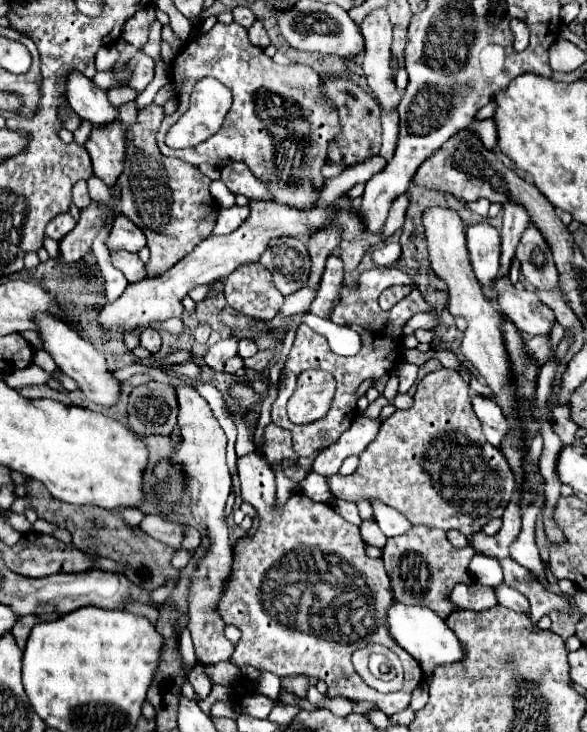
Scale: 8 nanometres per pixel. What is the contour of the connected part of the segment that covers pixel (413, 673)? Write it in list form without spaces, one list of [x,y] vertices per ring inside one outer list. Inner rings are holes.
[[[252,451],[238,457],[240,497],[248,501],[260,515],[260,527],[252,537],[242,537],[232,547],[232,569],[218,599],[218,611],[224,623],[242,631],[242,637],[230,661],[238,667],[252,665],[260,671],[270,671],[278,677],[310,675],[320,677],[328,685],[328,697],[346,697],[350,701],[370,701],[386,715],[408,709],[410,693],[422,683],[422,669],[404,649],[400,649],[386,633],[384,609],[392,603],[390,581],[380,559],[370,559],[364,553],[364,541],[356,525],[340,517],[332,505],[316,503],[302,491],[292,493],[282,511],[276,511],[276,483],[268,461]],[[368,643],[390,645],[404,665],[404,687],[396,693],[378,693],[368,687],[352,667],[352,653]]]

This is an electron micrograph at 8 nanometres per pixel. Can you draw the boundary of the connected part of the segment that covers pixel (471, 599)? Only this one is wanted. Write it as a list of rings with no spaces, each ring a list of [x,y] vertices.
[[[478,581],[456,583],[454,589],[450,591],[448,599],[454,607],[470,609],[470,611],[484,611],[484,609],[490,609],[498,603],[496,595],[494,595],[494,589],[486,587],[486,585],[480,585]]]

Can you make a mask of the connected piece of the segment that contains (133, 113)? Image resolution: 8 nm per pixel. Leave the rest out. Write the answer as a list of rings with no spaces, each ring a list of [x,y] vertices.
[[[135,100],[120,107],[120,121],[124,123],[124,127],[132,127],[136,123],[138,112]]]

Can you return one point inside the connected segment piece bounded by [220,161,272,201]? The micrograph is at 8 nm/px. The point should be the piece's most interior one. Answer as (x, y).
(238, 178)

